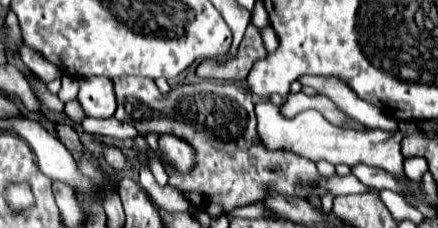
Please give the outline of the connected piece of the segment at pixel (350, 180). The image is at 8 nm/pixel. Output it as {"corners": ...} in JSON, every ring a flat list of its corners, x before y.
{"corners":[[334,174,334,176,330,176,330,178,322,178,322,186,324,186,324,190,330,192,332,196,362,194,362,192,368,190,368,188,366,188,362,182,358,182,352,174,348,174,348,176,338,176,338,174]]}

